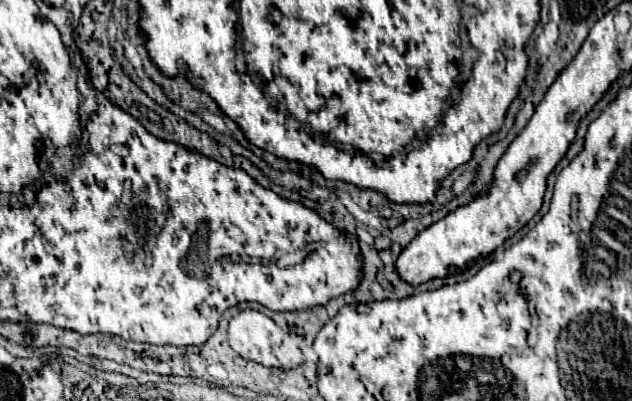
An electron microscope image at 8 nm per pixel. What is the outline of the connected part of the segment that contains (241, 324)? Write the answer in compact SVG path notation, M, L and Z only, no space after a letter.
M242 310L230 320L228 326L228 342L230 346L246 360L258 362L268 368L282 368L282 370L294 370L304 364L304 354L296 346L290 334L286 334L282 328L278 328L268 316L256 310Z

